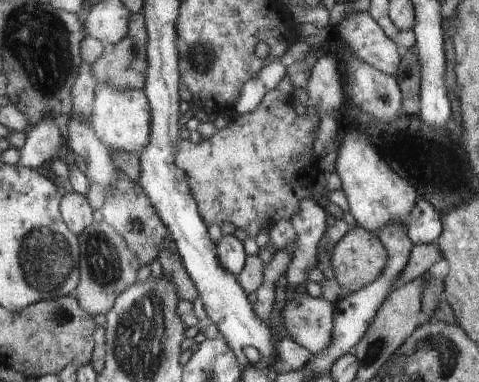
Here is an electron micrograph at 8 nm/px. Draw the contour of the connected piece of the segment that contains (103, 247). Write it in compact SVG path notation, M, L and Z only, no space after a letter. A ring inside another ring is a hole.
M104 220L93 221L76 239L79 242L77 263L80 270L80 282L73 295L76 300L79 300L80 306L93 317L97 314L106 314L118 295L138 281L139 260L118 231Z

